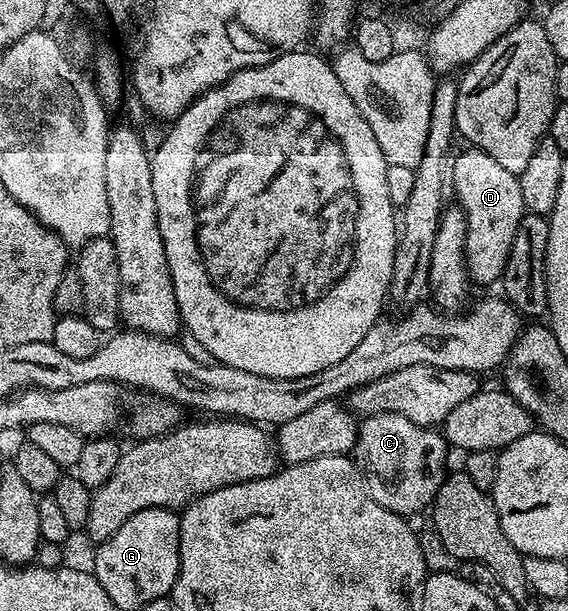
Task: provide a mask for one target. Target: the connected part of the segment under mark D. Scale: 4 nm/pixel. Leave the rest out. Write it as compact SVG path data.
M468 146L465 149L465 152L457 151L450 164L450 188L456 191L455 203L466 218L464 264L473 285L495 285L504 272L506 258L510 258L510 246L514 246L518 222L522 222L526 214L522 186L517 173L504 169L481 148Z

